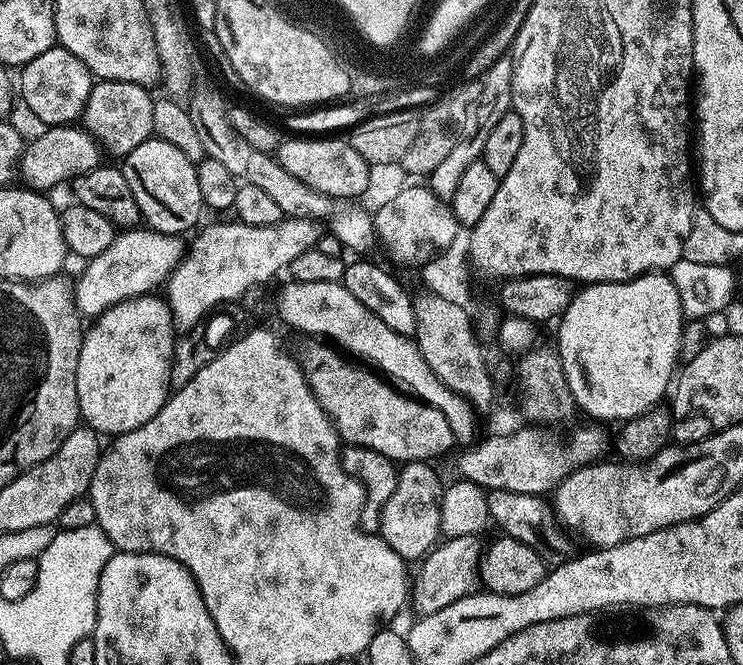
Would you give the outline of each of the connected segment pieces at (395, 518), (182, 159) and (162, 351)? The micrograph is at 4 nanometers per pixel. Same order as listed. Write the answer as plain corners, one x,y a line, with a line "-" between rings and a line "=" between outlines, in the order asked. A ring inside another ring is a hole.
422,460
405,463
396,477
394,494
380,515
378,535
406,562
423,561
441,539
442,494
446,484
440,481
439,474
432,467
431,463
=
155,138
147,140
123,157
122,167
126,182
130,182
130,191
138,202
143,223
151,231
180,236
184,232
191,233
201,223
200,215
205,215
206,209
202,189
198,187
196,164
186,158
178,146
=
159,295
124,300
91,321
78,358
76,389
83,423
108,438
138,430
168,401
174,347
171,312

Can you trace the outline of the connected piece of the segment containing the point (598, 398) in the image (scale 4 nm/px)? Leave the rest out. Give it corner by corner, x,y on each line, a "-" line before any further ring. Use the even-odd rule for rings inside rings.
648,272
645,276
636,276
617,284
581,287
573,295
570,306
566,306
564,315
559,317
559,324
554,347
560,353
566,382
581,413
585,412
596,420
623,422
642,416
661,403
664,391
666,396
681,363
680,343
684,340
686,325
682,302
671,275

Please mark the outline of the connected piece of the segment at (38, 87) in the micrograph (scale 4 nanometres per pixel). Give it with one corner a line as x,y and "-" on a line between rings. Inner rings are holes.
54,46
30,63
19,69
18,96
24,99
24,104
41,120
41,125
55,126
57,124
72,124
79,121
84,115
94,77
92,71
85,66
70,50

